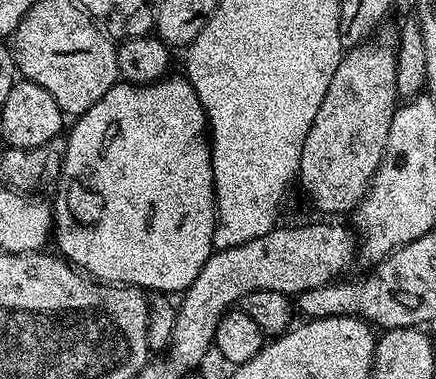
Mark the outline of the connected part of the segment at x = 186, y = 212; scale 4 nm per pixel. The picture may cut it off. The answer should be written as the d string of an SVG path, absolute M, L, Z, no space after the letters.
M165 76L158 82L149 82L147 84L133 84L123 80L117 81L116 85L110 88L110 92L106 92L106 96L102 96L102 100L98 100L98 104L94 104L94 108L90 108L82 115L75 119L76 122L67 131L68 147L64 150L64 163L62 164L62 172L60 173L60 181L54 187L56 193L56 202L51 203L52 208L52 234L54 235L54 246L60 257L72 263L77 270L84 271L85 274L96 279L97 282L110 282L121 286L138 286L145 292L159 292L169 296L179 295L188 289L190 284L194 284L194 279L198 276L198 272L202 268L202 264L206 264L208 257L214 253L212 241L214 240L214 232L216 231L216 189L214 188L214 168L212 167L212 147L210 145L210 131L208 128L208 117L202 108L202 100L198 100L198 92L194 92L194 88L188 83L187 77L172 78L173 76Z

